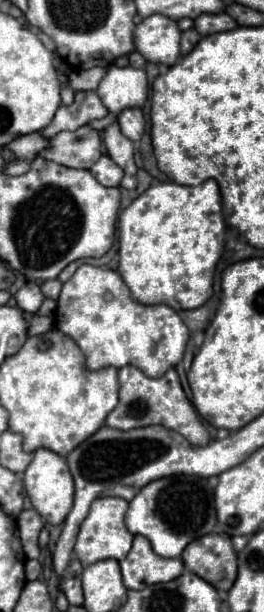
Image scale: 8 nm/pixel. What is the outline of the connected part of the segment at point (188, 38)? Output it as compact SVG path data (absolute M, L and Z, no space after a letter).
M191 28L191 30L185 30L183 34L181 34L181 54L185 56L185 54L189 54L191 50L193 50L193 46L199 42L199 32L195 30L195 28Z

